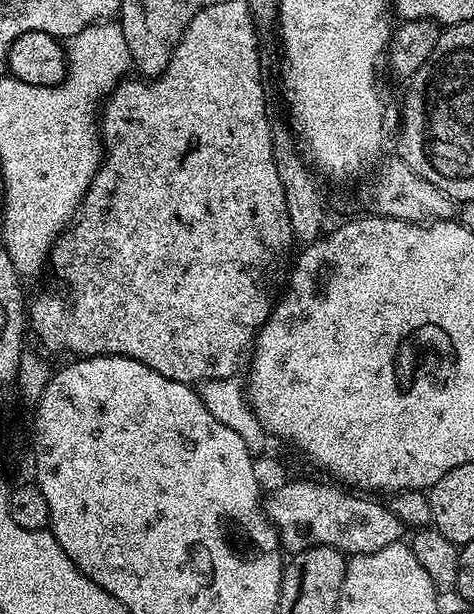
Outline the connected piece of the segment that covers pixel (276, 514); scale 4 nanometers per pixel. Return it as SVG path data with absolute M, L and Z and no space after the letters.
M289 481L284 487L267 492L264 497L266 515L278 530L283 550L290 549L291 554L296 554L313 545L327 545L347 555L357 555L380 551L380 547L397 545L403 540L403 523L390 510L389 504L382 502L381 505L378 502L381 500L355 495L342 487L333 489L330 485L317 485L314 481Z

